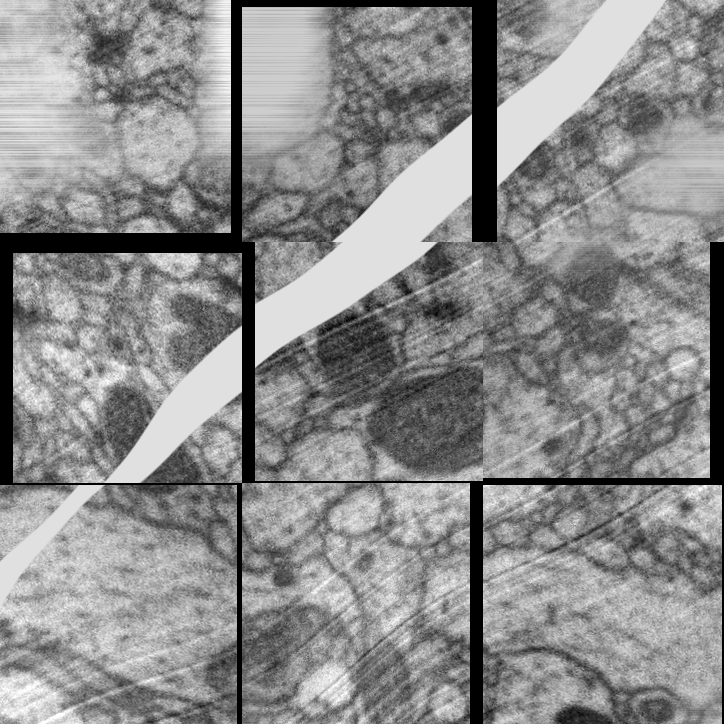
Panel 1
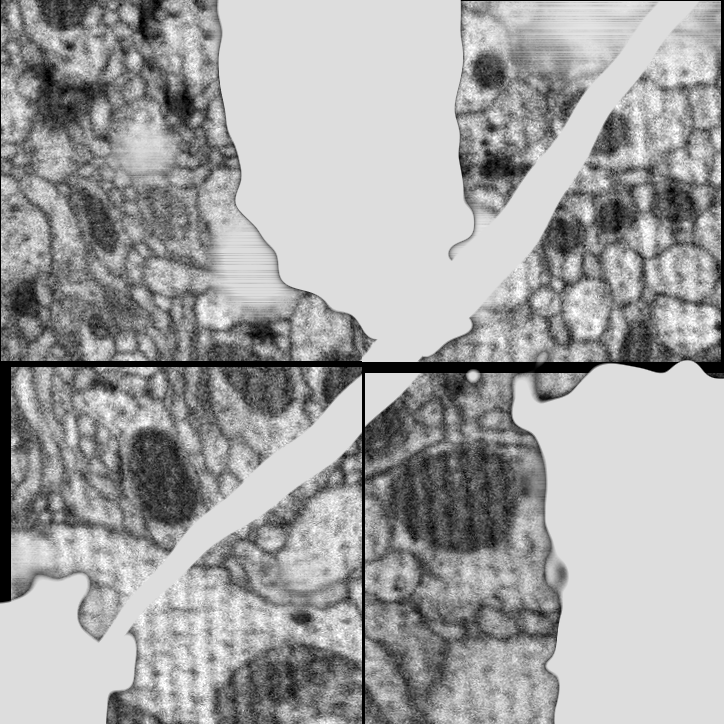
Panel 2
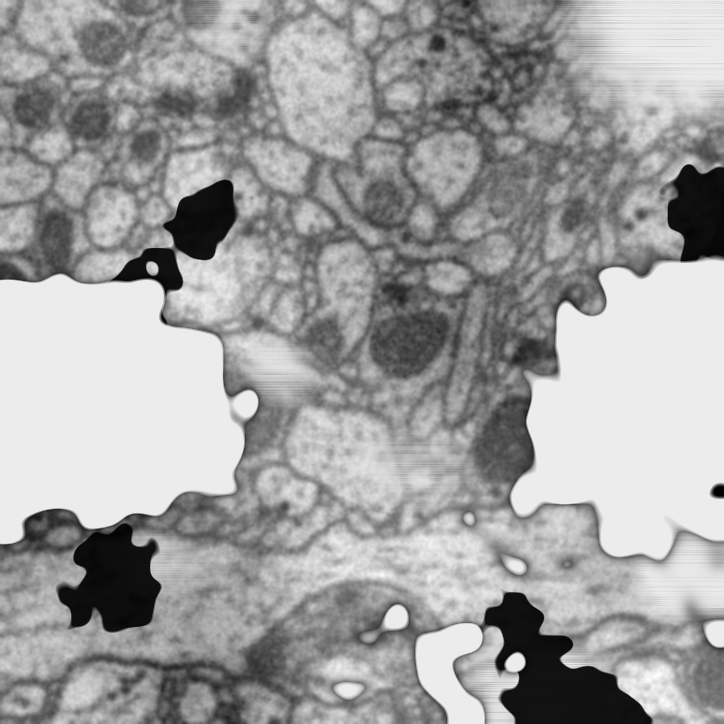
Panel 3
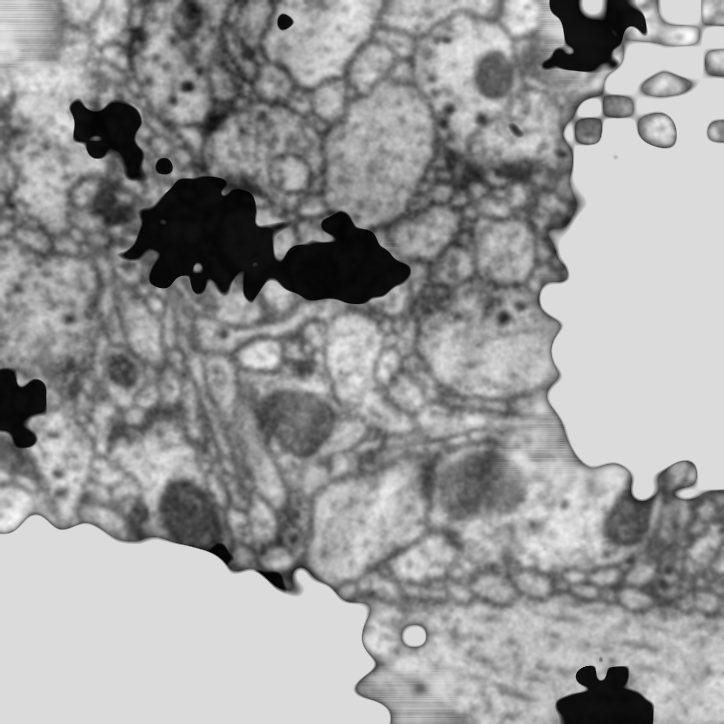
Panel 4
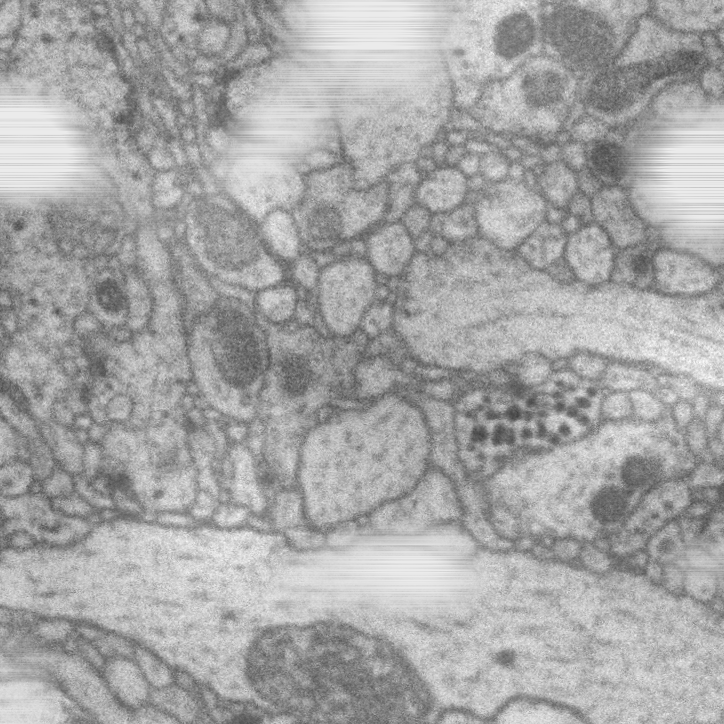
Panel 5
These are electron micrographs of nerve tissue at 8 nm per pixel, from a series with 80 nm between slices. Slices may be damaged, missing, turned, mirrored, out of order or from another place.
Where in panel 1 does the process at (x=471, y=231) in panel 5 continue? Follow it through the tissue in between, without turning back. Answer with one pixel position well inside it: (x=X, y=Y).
(x=359, y=183)

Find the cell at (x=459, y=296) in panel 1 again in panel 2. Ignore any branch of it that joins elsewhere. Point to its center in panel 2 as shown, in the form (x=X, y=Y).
(x=499, y=355)

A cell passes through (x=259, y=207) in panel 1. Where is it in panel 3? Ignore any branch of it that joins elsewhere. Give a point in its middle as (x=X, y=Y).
(x=308, y=217)

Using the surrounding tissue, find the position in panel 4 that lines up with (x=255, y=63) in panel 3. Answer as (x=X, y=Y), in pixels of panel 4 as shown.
(x=438, y=139)

